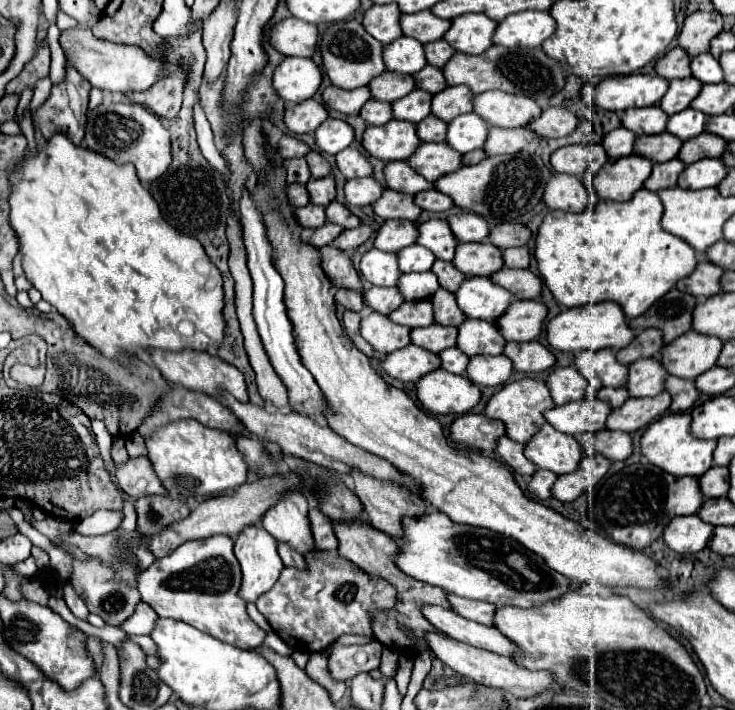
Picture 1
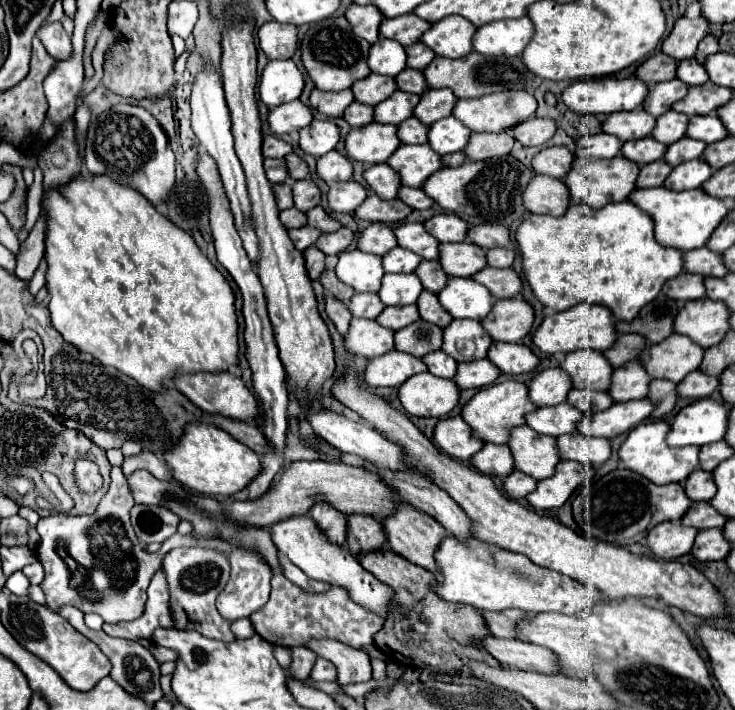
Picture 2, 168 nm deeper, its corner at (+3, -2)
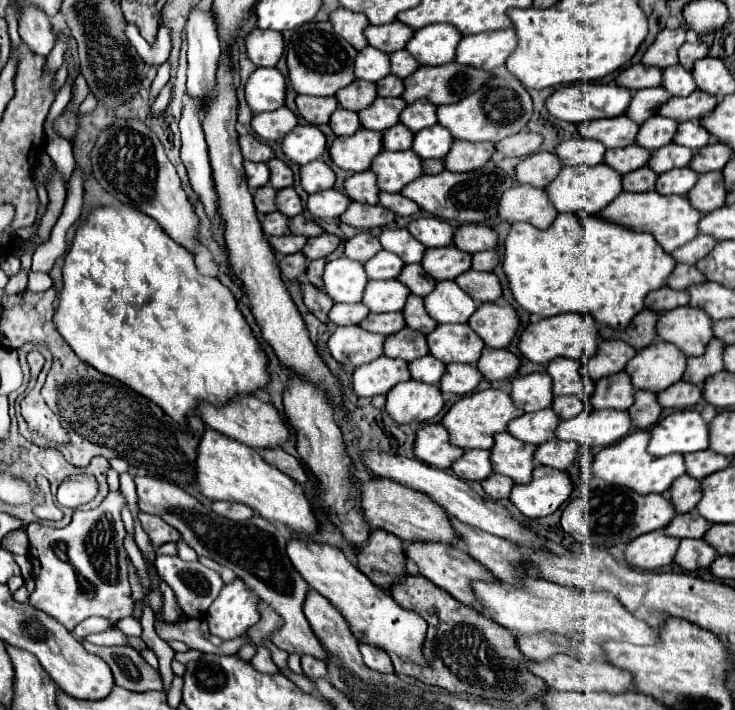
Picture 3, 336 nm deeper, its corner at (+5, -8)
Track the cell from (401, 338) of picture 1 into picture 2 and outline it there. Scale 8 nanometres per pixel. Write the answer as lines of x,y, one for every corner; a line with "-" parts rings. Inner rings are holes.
353,318
349,334
345,336
345,346
361,354
365,358
377,358
395,348
395,332
389,328
383,328
377,320
367,320
367,318

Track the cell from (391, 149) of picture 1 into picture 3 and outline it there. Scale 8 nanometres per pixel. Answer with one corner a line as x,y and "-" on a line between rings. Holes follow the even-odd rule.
359,128
351,136
339,136
329,148
335,166
345,172
363,172
371,168
371,160
381,152
381,134

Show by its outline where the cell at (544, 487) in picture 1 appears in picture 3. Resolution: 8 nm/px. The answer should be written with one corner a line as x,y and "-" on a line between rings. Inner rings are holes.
491,474
489,478
481,480
481,486
489,498
501,500
501,498
509,498
509,492
513,488
513,480
503,474

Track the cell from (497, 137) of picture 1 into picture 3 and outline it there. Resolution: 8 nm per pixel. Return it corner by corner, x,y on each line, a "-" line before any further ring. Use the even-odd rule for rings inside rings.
455,140
449,154
443,158
443,166
449,172
471,172
481,168
495,152
493,142
465,142

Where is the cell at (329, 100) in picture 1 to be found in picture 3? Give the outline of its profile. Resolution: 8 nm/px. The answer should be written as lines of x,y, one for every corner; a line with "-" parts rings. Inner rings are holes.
297,96
295,98
295,104
297,104
297,112
309,124
327,124
329,122
329,116
337,108
337,98
333,98
333,96
327,96
327,98
319,98
319,96

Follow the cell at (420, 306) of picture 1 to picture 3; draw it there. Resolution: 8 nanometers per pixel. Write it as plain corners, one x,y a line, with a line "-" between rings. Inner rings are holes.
385,312
385,314
369,314
363,322
359,322
359,326
365,328
367,332
389,336
399,332
405,326
405,322
401,312

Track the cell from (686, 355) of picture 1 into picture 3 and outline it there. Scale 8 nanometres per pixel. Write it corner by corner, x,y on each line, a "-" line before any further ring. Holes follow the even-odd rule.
653,342
645,350
639,350
625,372
629,374
635,390
661,392
681,380
687,358
683,352
669,342

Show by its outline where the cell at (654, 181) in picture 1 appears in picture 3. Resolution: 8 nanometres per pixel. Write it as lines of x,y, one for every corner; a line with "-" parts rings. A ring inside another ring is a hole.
643,166
623,176
623,190
625,192
649,192
649,190
655,190
655,180
657,180
657,174
649,166

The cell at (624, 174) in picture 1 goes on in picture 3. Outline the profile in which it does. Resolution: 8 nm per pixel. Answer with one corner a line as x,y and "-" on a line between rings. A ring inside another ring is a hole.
607,164
565,166
561,168
561,174
557,174
557,178
549,186
545,186
545,192
549,194
549,202
557,212
585,210
589,214
597,214
621,194
621,174

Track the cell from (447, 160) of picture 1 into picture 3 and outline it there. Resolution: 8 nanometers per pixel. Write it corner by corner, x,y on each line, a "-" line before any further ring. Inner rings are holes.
413,150
379,152
371,162
371,172
377,176
377,186
383,192
399,192
413,178
421,176
421,158

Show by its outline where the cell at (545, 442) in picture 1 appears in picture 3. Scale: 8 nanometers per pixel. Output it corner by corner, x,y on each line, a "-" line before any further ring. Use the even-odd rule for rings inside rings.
509,432
495,434
495,444
489,450
493,472
513,478
515,484
529,484
535,468
533,450
535,446
519,442

